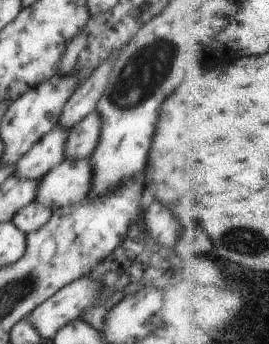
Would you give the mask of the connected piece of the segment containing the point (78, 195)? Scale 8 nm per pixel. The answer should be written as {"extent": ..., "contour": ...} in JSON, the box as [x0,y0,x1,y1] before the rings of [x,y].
{"extent":[34,158,92,212],"contour":[[[68,158],[46,173],[36,186],[34,202],[56,212],[64,204],[82,202],[92,190],[92,164],[88,158]]]}

